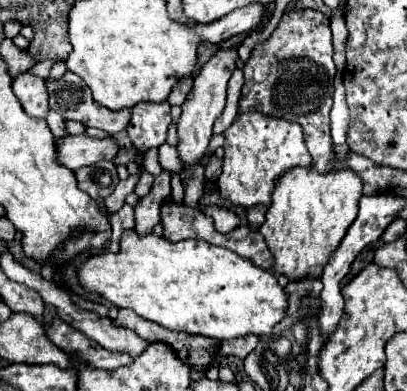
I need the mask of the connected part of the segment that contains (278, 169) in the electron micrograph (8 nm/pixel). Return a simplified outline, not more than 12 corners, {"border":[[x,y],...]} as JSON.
{"border":[[237,114],[223,132],[221,196],[271,204],[311,154],[297,122]]}

